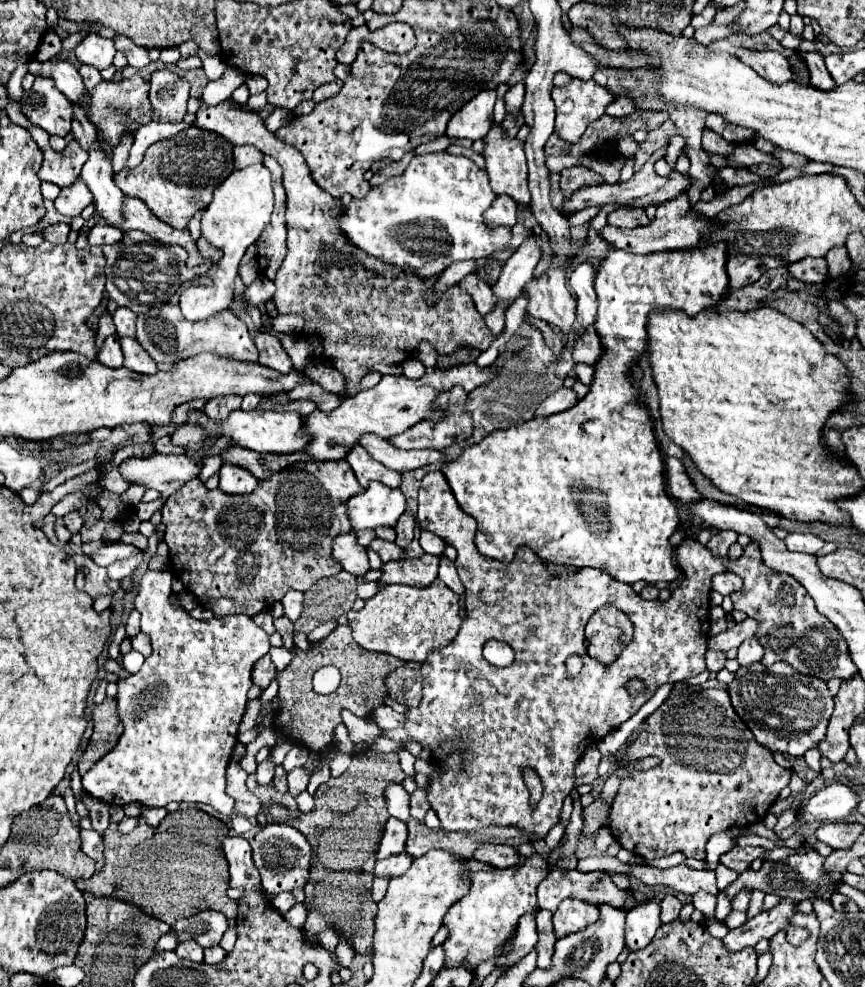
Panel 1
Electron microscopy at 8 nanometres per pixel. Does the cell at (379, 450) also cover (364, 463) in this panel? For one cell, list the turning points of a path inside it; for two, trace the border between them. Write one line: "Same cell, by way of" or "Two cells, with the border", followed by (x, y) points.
Two cells, with the border (359, 443), (374, 460), (381, 462), (386, 468), (391, 468), (403, 475)

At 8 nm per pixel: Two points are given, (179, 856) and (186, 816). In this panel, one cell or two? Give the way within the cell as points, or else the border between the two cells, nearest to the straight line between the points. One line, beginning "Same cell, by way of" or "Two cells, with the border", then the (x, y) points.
Same cell, by way of (188, 836)

